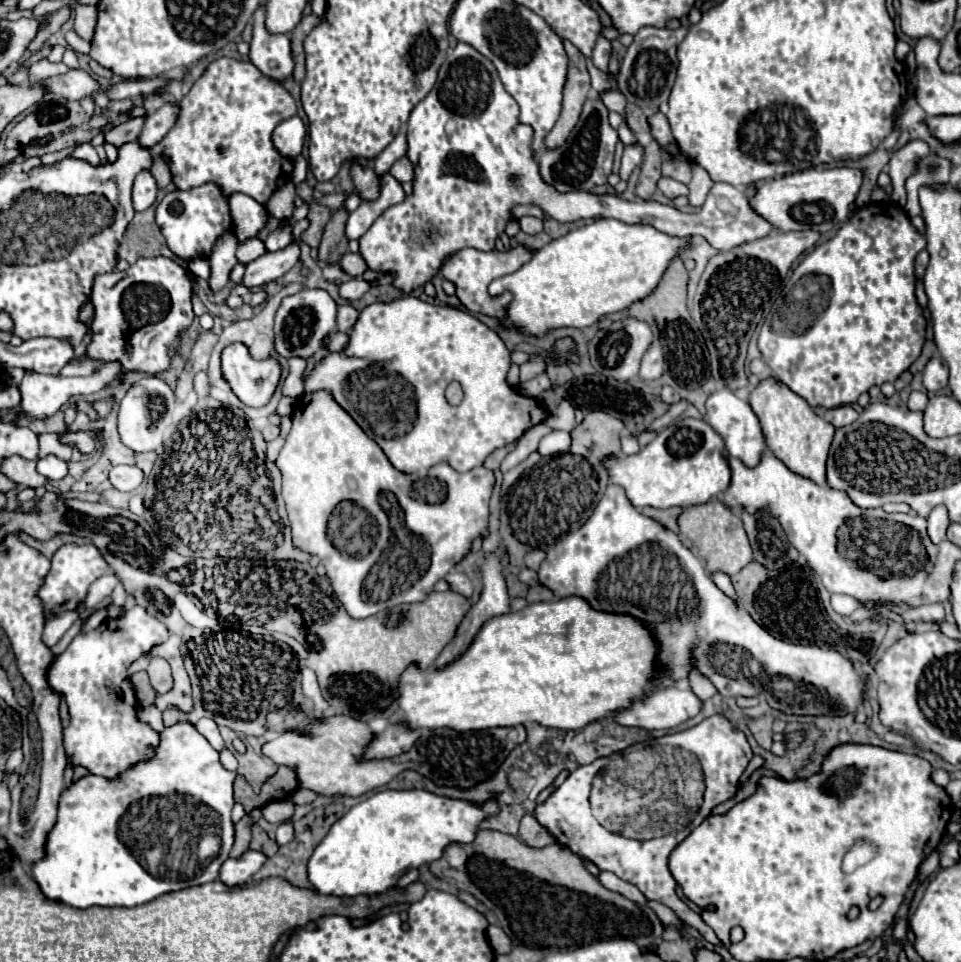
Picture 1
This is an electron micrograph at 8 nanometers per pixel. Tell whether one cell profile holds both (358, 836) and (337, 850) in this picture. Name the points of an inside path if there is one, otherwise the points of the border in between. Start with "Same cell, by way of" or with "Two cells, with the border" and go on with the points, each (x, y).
Same cell, by way of (353, 846)

